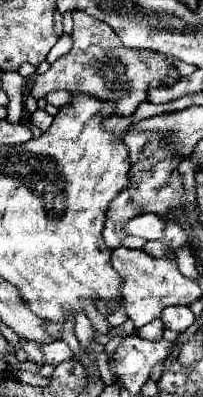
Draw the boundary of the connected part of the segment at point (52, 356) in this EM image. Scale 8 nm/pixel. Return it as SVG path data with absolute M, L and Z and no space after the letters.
M58 340L58 342L50 342L46 346L40 346L42 354L44 354L44 364L50 364L50 366L58 366L60 362L72 358L72 352L68 348L66 342Z

